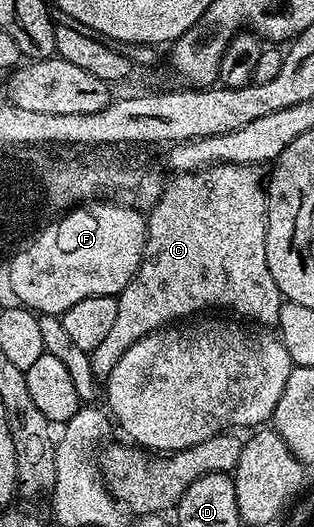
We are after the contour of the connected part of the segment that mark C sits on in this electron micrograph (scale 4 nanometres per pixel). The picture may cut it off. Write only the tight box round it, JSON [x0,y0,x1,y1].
[89,164,283,378]

